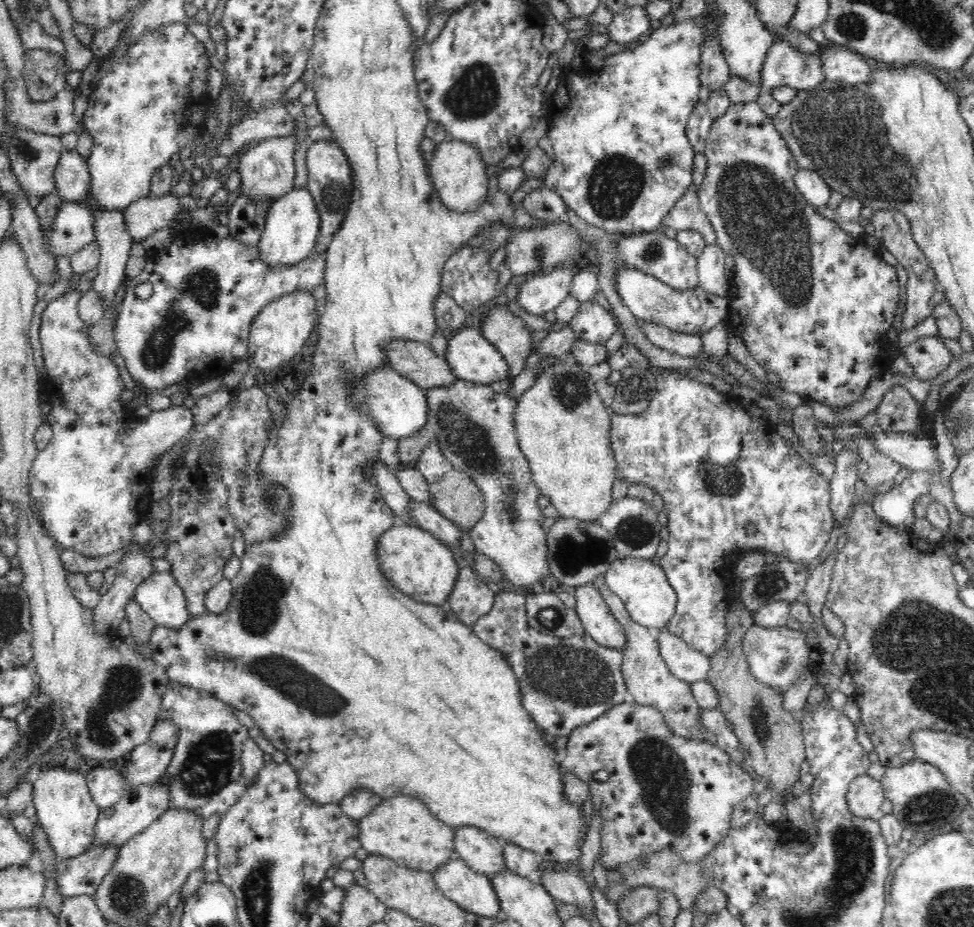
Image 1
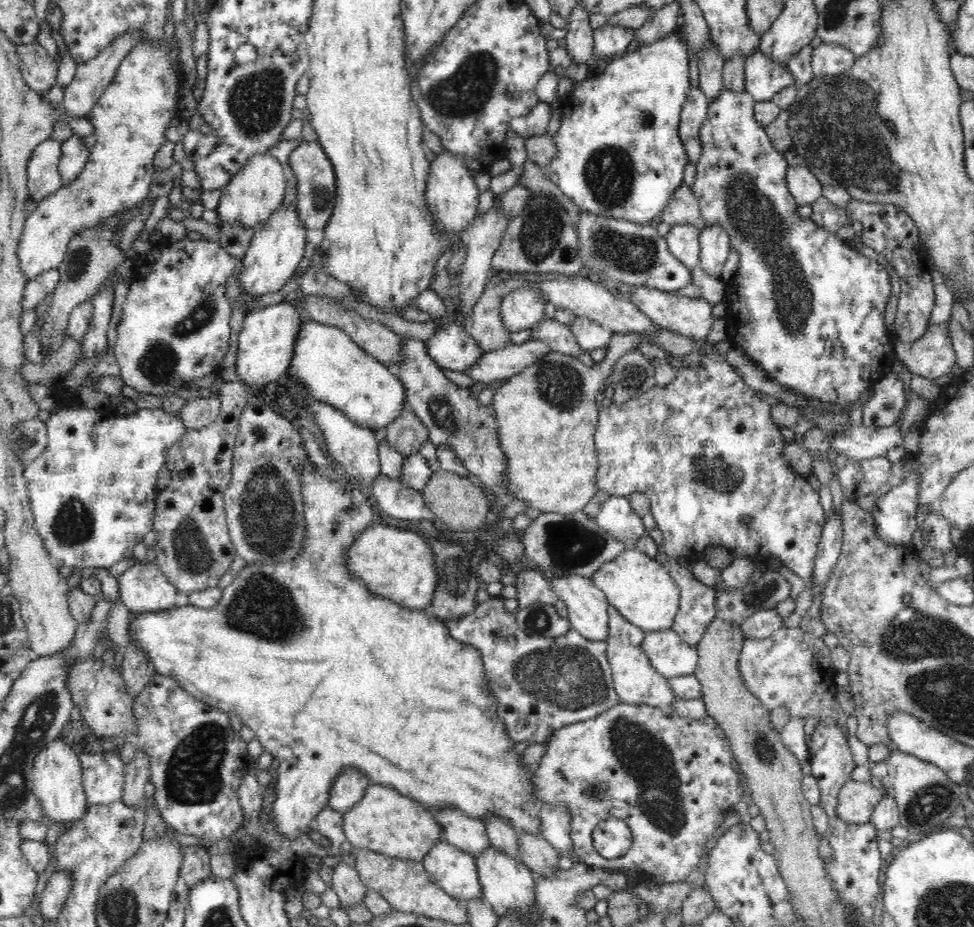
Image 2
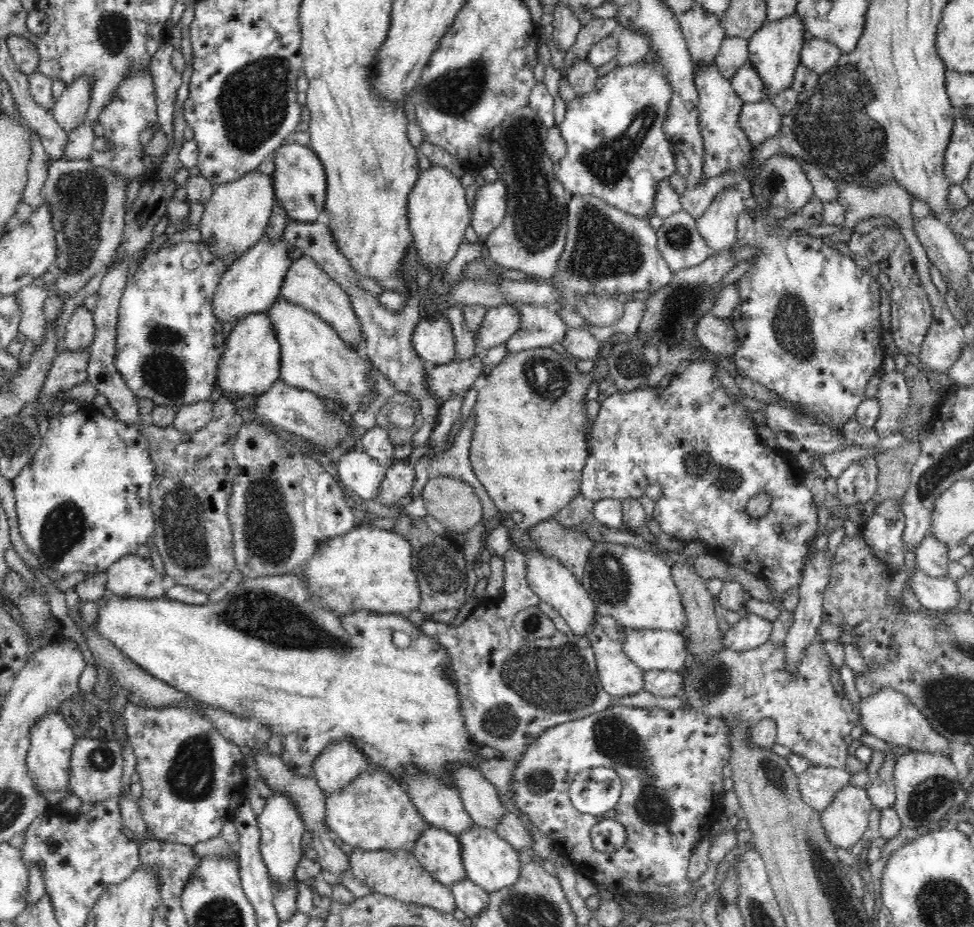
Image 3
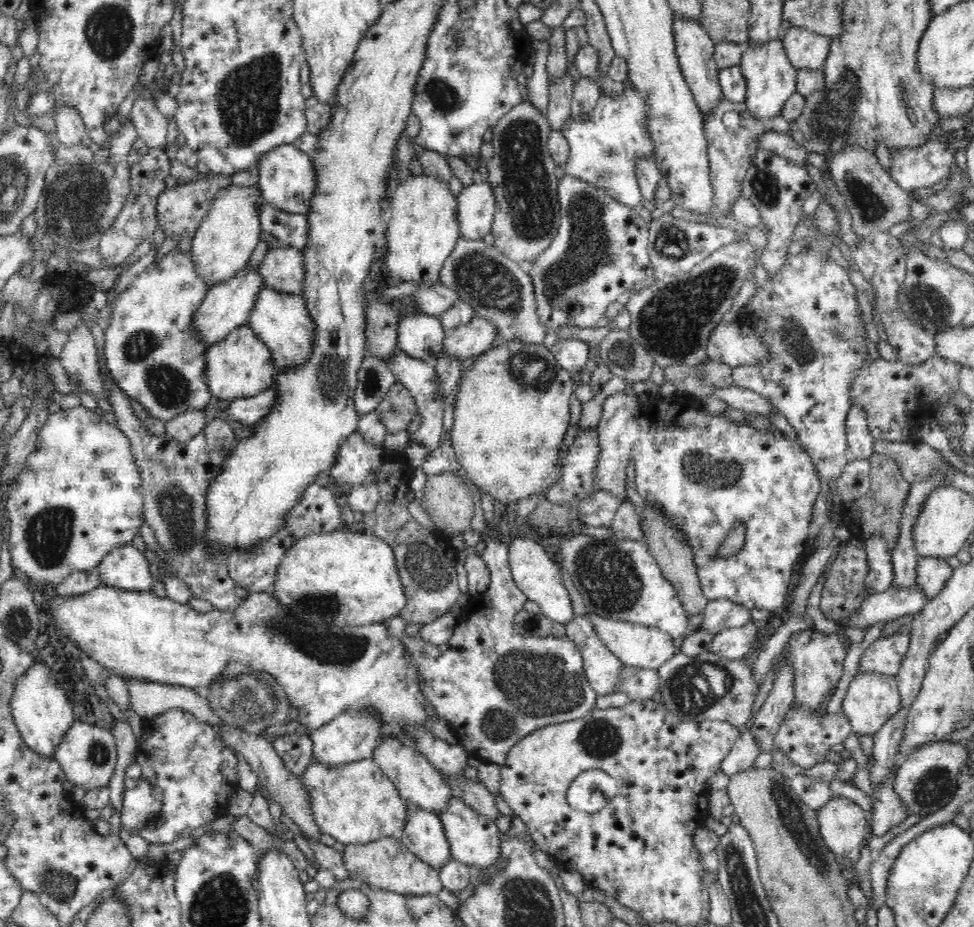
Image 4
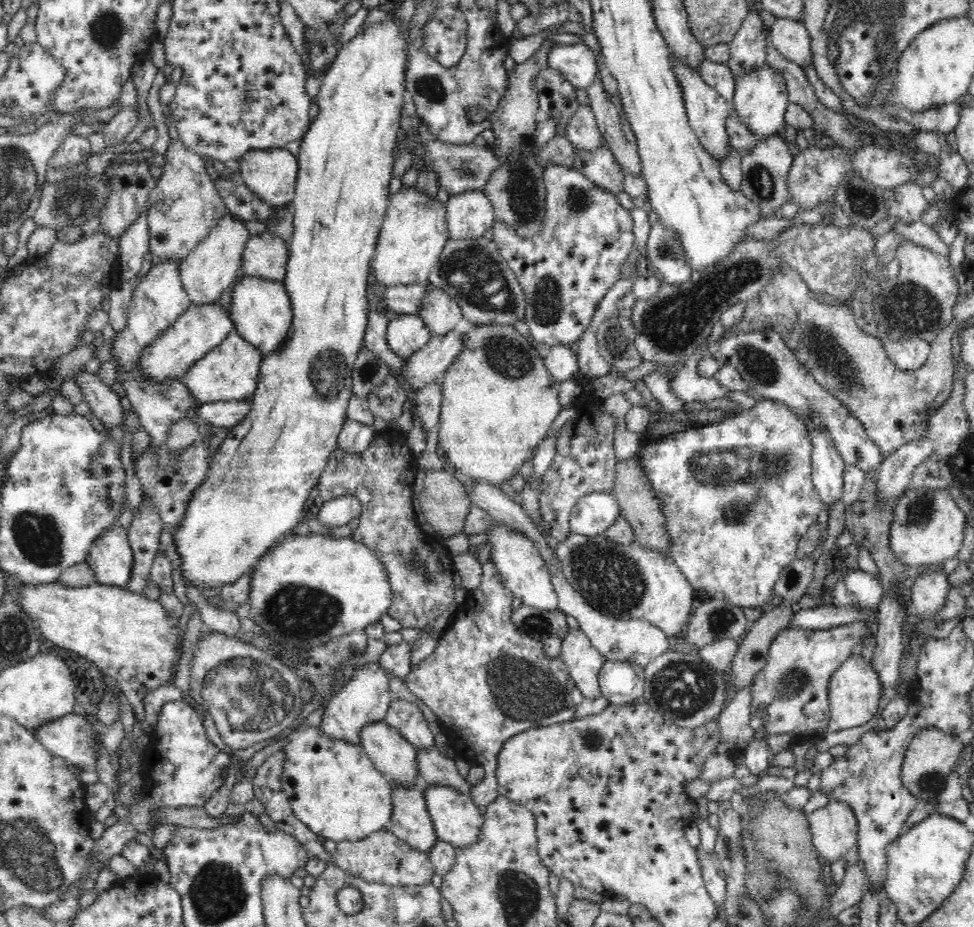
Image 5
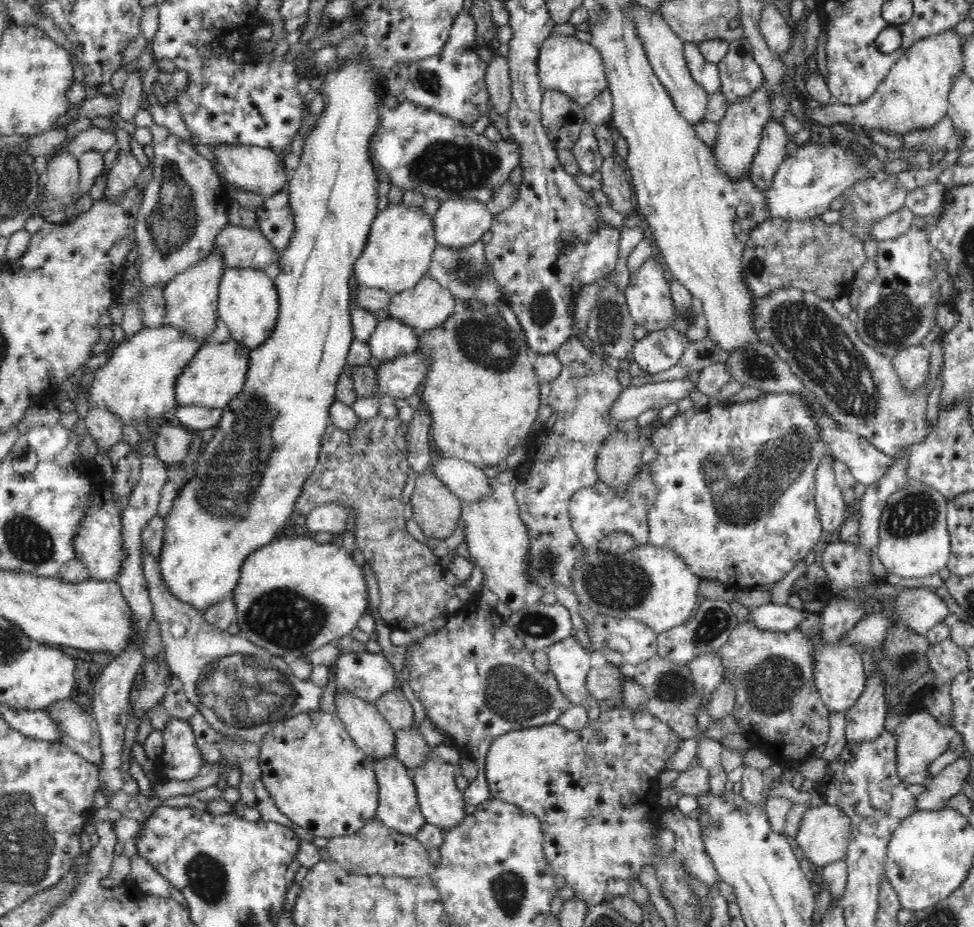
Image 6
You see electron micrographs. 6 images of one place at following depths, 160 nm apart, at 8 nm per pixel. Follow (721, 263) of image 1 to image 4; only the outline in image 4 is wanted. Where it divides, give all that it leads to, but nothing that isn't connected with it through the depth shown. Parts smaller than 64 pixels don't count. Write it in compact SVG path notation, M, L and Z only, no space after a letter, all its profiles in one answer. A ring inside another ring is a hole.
M726 97L719 100L719 103L703 117L703 131L707 142L707 153L709 158L709 171L712 188L714 191L714 216L728 216L731 214L735 200L743 194L742 183L747 176L750 162L755 157L754 153L761 148L758 146L759 138L764 131L776 131L776 133L786 134L790 130L791 122L782 116L774 116L770 120L760 122L747 112L745 102L735 103ZM726 112L738 112L741 127L737 131L731 131L722 123L722 116Z

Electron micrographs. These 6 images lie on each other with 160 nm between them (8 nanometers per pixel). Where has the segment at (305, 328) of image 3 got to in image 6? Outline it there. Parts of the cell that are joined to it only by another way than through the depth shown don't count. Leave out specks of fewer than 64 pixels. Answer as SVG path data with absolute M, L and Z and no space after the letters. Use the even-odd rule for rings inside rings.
M226 267L218 290L217 312L220 320L230 330L231 339L250 351L262 346L272 336L280 312L275 280L265 273L254 268Z

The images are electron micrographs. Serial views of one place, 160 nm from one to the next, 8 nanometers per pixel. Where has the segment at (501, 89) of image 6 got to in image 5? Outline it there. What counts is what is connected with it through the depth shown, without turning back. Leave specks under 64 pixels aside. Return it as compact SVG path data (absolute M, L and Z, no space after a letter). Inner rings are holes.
M544 39L539 51L530 60L517 64L516 68L509 72L508 88L502 95L496 110L489 116L490 127L495 134L495 141L491 146L494 153L500 157L502 166L490 176L484 194L487 194L494 207L496 221L502 221L506 225L514 227L520 239L539 235L543 229L546 206L544 165L537 160L540 148L533 148L537 122L542 117L535 88L535 76L548 68L547 54L551 49L550 46L552 46L552 41Z

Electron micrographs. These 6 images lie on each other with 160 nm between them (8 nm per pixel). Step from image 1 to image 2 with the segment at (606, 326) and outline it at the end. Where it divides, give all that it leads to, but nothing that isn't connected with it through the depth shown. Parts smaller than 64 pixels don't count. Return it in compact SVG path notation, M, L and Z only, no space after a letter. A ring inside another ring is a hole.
M576 316L568 326L576 343L588 353L605 348L613 334L610 329L600 326L594 320L582 318L581 316Z

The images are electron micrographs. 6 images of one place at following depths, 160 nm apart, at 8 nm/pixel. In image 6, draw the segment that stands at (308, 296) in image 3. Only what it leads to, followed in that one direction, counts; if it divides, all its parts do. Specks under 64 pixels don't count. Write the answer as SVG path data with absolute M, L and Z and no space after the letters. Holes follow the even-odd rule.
M228 224L218 231L214 247L221 252L227 268L254 268L266 272L269 265L278 265L281 257L260 228Z

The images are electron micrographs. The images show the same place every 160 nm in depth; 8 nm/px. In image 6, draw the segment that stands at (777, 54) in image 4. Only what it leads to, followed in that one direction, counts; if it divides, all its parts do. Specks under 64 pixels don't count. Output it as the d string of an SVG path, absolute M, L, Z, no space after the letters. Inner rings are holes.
M765 81L754 94L744 100L736 100L727 108L718 125L718 134L711 148L718 168L732 181L746 177L754 156L760 146L763 130L772 120L769 84Z

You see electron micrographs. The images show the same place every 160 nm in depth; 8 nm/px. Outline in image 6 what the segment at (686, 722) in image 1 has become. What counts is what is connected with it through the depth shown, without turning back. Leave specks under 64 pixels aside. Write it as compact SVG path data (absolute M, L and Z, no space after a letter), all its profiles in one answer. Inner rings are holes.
M570 636L547 648L549 670L554 673L559 689L571 704L579 704L587 710L589 722L596 722L600 714L598 699L594 698L585 687L590 670L588 654L575 637Z

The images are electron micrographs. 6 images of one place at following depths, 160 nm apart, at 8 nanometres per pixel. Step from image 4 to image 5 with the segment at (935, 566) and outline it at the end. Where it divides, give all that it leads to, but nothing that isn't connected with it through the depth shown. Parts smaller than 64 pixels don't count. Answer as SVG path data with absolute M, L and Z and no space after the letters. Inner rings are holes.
M932 570L920 574L911 588L911 608L923 620L934 618L946 604L951 585L944 571Z

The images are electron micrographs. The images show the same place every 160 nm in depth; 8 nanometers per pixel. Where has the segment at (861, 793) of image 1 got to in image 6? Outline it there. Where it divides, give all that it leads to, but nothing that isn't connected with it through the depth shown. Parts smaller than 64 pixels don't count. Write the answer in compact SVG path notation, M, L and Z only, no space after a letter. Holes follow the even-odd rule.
M824 803L807 810L796 835L806 858L825 867L847 856L851 819L836 805Z

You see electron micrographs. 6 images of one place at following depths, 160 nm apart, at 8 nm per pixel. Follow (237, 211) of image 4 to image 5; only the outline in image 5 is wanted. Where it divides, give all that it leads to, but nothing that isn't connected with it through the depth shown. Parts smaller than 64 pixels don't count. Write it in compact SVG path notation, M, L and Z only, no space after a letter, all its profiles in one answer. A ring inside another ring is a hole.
M228 211L218 220L218 224L214 224L214 228L210 228L210 234L179 263L182 288L186 289L192 307L216 303L226 289L235 283L240 275L244 247L249 236L244 220Z

